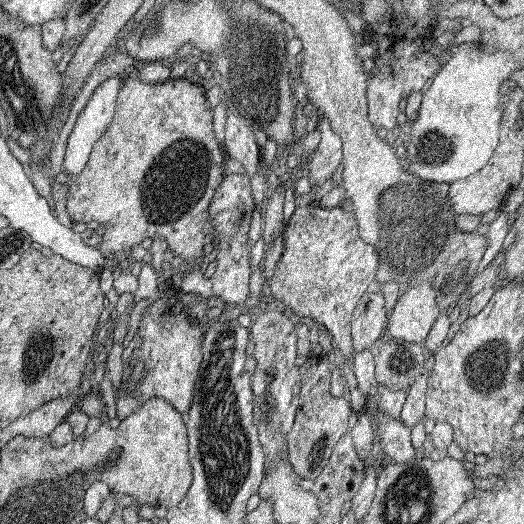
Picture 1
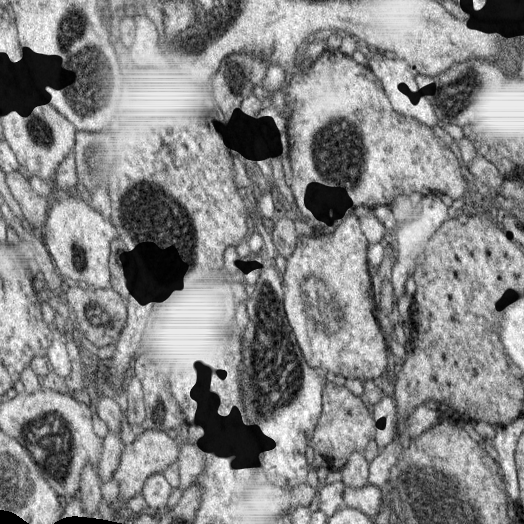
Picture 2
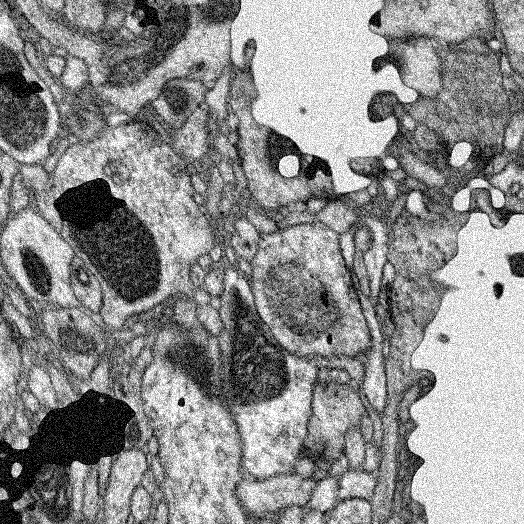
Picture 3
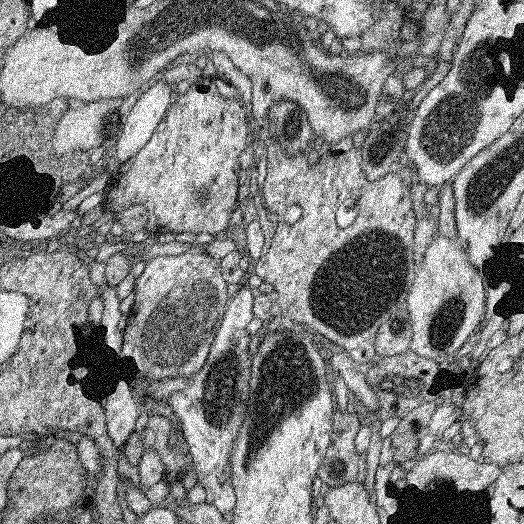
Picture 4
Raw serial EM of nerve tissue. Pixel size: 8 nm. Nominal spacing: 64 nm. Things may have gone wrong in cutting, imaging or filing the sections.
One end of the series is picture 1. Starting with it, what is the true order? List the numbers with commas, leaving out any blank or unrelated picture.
1, 2, 3, 4

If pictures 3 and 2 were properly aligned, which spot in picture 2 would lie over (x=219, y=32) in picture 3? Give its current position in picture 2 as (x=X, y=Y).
(x=279, y=16)

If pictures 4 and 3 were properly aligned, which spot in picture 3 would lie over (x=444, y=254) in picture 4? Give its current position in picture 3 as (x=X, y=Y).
(x=25, y=214)

